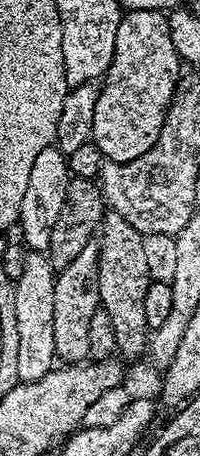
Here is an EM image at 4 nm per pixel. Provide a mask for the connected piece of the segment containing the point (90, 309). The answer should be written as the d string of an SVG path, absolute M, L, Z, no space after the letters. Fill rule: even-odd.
M93 239L64 269L54 283L54 351L64 363L84 363L90 357L90 319L100 310L98 263L100 242Z

